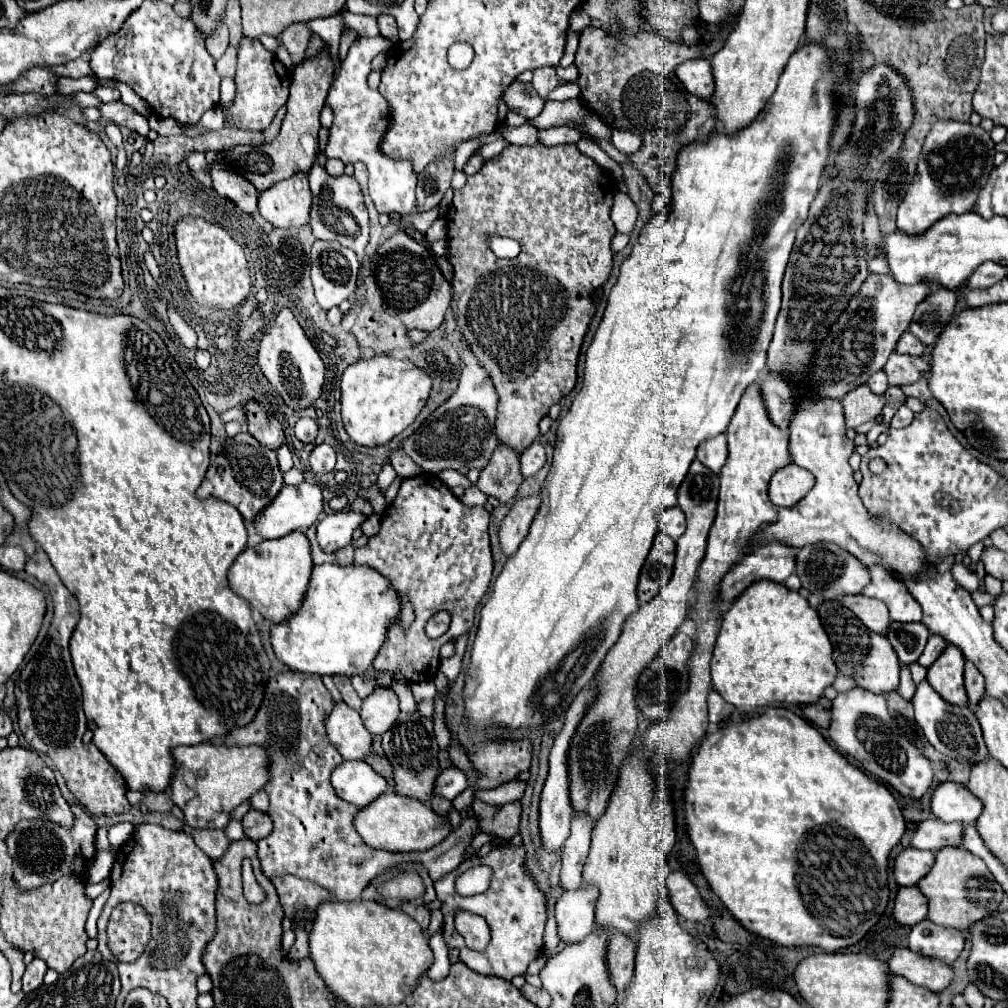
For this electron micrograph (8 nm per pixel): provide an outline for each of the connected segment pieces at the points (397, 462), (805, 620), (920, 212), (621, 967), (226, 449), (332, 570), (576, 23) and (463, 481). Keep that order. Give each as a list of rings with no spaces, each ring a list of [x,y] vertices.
[[[401,449],[392,452],[390,461],[397,475],[402,476],[405,479],[418,474],[424,474],[422,468],[415,464]]]
[[[760,580],[746,588],[724,614],[714,652],[710,662],[712,688],[732,706],[742,712],[756,712],[762,706],[776,704],[816,704],[828,686],[836,680],[838,666],[832,658],[832,644],[826,636],[816,610],[798,592],[786,588],[784,584]]]
[[[938,120],[926,134],[912,184],[898,206],[898,228],[906,234],[922,234],[946,214],[970,212],[978,190],[986,184],[994,168],[994,142],[982,126]]]
[[[616,932],[610,938],[608,944],[608,968],[610,978],[618,992],[624,992],[630,984],[630,978],[634,976],[634,958],[636,958],[636,942],[628,940],[628,936],[622,936],[622,932]]]
[[[242,430],[234,438],[226,438],[222,450],[218,452],[214,464],[208,468],[204,482],[198,486],[198,498],[218,498],[232,504],[244,520],[254,522],[256,516],[278,496],[280,488],[284,486],[282,472],[278,468],[276,452],[264,448],[248,430]]]
[[[320,564],[314,566],[312,580],[308,584],[306,598],[300,606],[300,610],[290,616],[286,622],[272,626],[272,646],[280,662],[290,666],[292,670],[306,672],[306,674],[318,674],[318,676],[356,676],[366,672],[378,650],[386,642],[386,628],[398,618],[400,612],[400,596],[394,592],[392,584],[374,568],[370,566],[340,566],[340,564]]]
[[[580,8],[580,10],[576,10],[576,12],[572,14],[572,18],[570,18],[570,28],[580,36],[580,34],[582,34],[582,28],[586,28],[586,26],[590,26],[590,16]]]
[[[444,470],[444,472],[440,472],[438,474],[438,478],[448,486],[448,488],[454,488],[454,486],[460,486],[460,488],[470,488],[470,486],[474,486],[466,476],[462,476],[462,474],[458,474],[456,470]]]

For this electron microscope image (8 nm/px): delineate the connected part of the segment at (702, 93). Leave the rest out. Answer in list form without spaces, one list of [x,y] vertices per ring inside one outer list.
[[[694,58],[686,60],[676,68],[676,78],[684,84],[686,92],[708,100],[714,92],[714,78],[712,78],[712,66],[708,58]]]

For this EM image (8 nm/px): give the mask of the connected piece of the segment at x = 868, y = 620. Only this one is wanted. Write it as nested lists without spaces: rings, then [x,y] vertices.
[[[856,594],[856,596],[844,596],[842,604],[846,604],[846,608],[850,608],[872,632],[878,632],[878,634],[888,632],[892,620],[886,604],[882,604],[880,600]]]

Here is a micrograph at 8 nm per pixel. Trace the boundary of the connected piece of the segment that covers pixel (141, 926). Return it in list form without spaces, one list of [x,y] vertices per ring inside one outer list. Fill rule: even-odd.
[[[118,904],[108,924],[108,944],[120,962],[134,962],[150,940],[150,916],[138,904]]]

